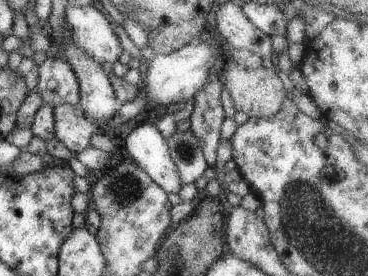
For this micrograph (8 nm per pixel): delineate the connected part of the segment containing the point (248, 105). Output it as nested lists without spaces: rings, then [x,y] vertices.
[[[227,62],[223,70],[223,87],[228,88],[237,112],[245,112],[248,118],[266,119],[282,109],[287,93],[277,70],[265,66],[242,69],[233,62]]]

